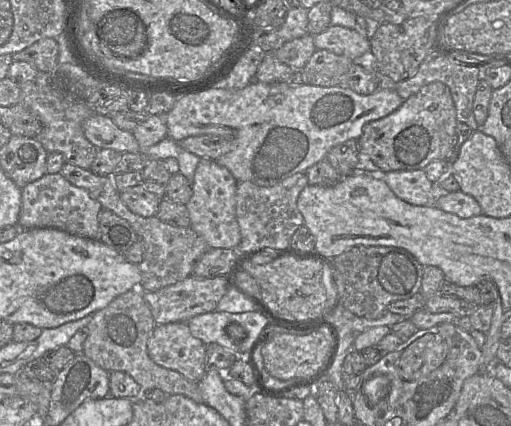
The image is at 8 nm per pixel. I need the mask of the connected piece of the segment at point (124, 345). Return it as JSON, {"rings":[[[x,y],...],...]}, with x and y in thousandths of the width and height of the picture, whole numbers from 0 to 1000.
{"rings":[[[256,678],[225,700],[209,721],[186,732],[174,761],[162,831],[200,866],[254,880],[280,915],[307,911],[327,927],[360,927],[386,946],[399,946],[386,897],[376,897],[346,871],[319,864],[292,838],[288,803],[305,758],[280,685]]]}

